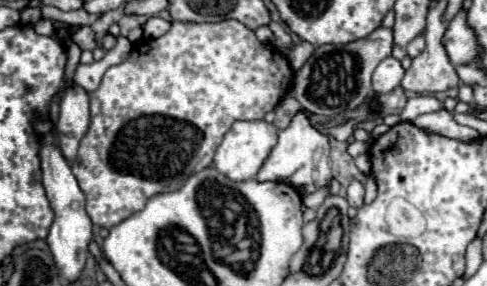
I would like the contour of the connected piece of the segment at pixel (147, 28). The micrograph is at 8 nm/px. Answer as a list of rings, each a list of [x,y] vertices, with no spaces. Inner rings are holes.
[[[149,17],[143,25],[143,31],[145,31],[145,37],[151,39],[151,37],[161,37],[163,33],[167,33],[169,27],[171,27],[169,21],[165,21],[161,17]]]

